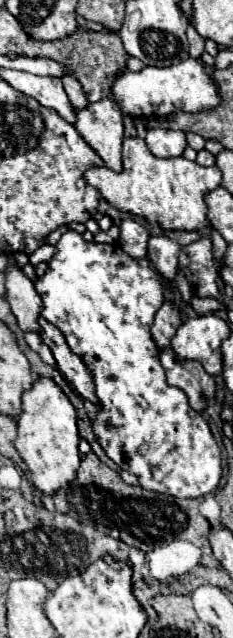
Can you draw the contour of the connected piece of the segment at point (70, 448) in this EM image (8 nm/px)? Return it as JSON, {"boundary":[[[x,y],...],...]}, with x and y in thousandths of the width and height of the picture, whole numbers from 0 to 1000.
{"boundary":[[[163,592],[137,611],[94,621],[94,649],[77,661],[77,690],[69,705],[137,743],[137,759],[155,768],[197,777],[232,777],[266,762],[318,752],[343,708],[335,708],[335,671],[326,671],[326,643],[283,618],[215,592]]]}

